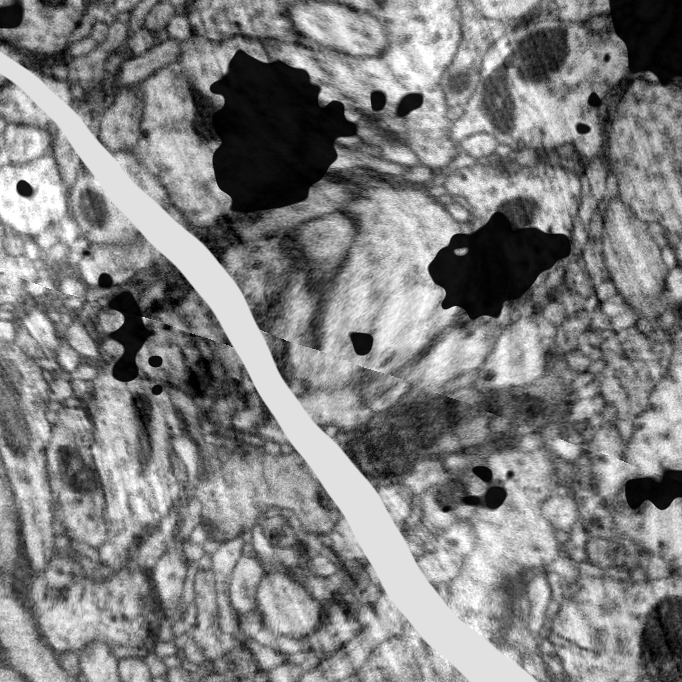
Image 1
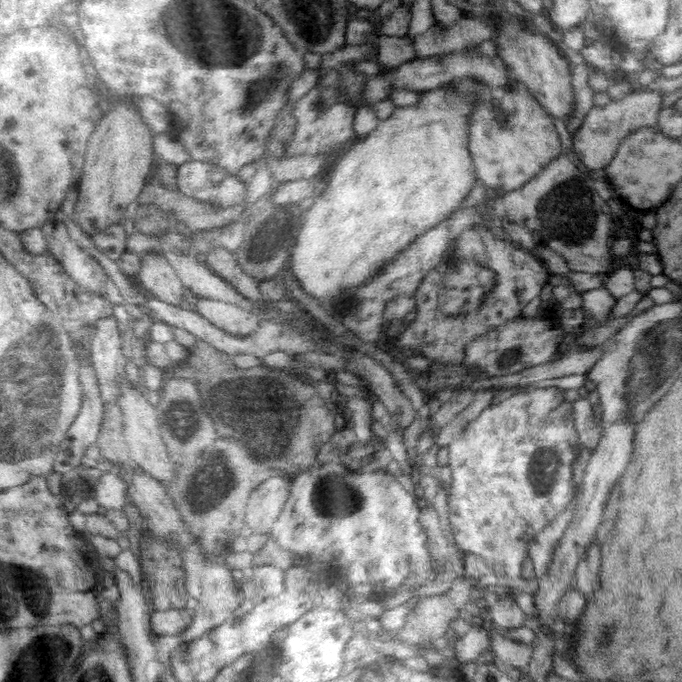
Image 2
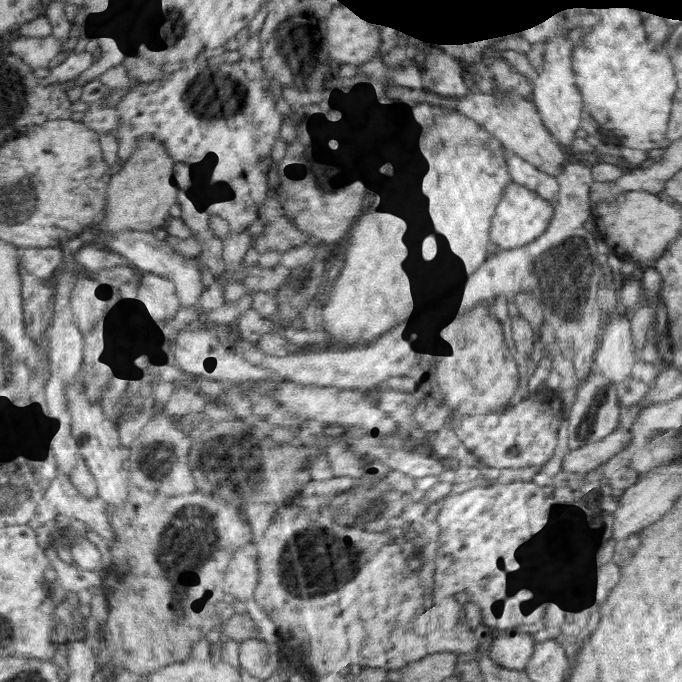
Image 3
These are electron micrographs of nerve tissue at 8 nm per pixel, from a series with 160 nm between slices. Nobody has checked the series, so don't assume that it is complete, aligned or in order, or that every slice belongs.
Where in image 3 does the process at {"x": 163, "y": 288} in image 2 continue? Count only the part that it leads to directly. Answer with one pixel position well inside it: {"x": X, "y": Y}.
{"x": 157, "y": 298}

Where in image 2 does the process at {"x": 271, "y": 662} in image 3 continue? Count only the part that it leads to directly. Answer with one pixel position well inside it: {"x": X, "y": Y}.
{"x": 266, "y": 583}

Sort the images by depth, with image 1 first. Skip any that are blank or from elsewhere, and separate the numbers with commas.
1, 2, 3

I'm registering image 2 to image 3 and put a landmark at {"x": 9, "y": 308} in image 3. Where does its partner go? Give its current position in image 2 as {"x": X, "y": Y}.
{"x": 15, "y": 287}

